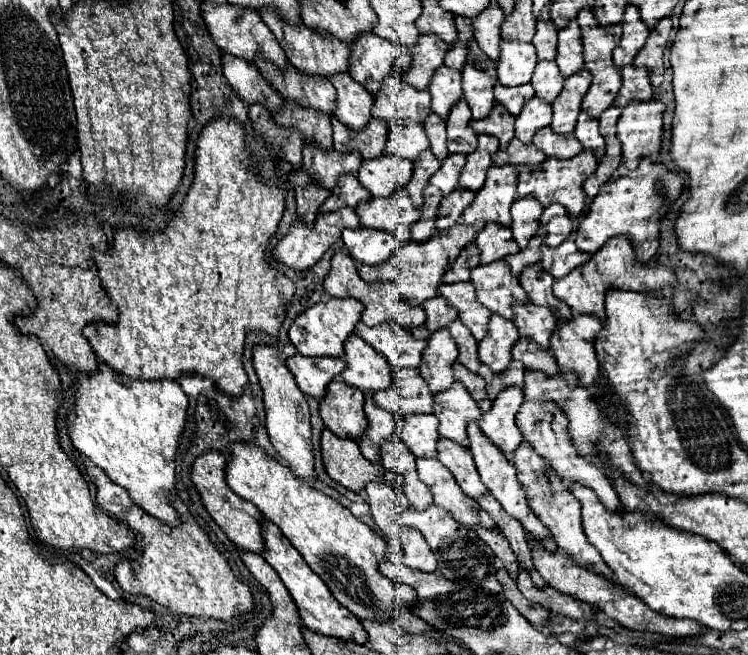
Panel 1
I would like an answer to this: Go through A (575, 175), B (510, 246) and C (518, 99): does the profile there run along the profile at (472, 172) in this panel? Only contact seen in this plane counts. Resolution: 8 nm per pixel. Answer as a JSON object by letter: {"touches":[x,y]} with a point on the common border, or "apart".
{"A":"apart","B":"apart","C":"apart"}

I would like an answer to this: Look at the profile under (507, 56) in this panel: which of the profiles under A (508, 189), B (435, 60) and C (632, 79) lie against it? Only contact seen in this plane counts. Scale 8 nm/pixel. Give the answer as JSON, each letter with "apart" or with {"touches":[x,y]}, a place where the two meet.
{"A":"apart","B":"apart","C":"apart"}

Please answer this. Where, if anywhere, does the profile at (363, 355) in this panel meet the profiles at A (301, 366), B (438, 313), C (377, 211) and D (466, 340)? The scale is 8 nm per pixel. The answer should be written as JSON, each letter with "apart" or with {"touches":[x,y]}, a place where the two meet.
{"A":{"touches":[344,367]},"B":"apart","C":"apart","D":"apart"}

